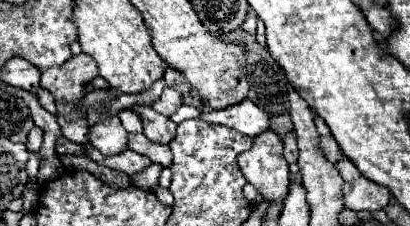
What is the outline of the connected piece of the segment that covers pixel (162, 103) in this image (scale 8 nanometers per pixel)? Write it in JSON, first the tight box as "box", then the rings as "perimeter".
{"box":[152,88,182,116],"perimeter":[[[164,88],[160,98],[152,104],[152,108],[164,116],[172,116],[182,106],[182,98],[174,88]]]}

